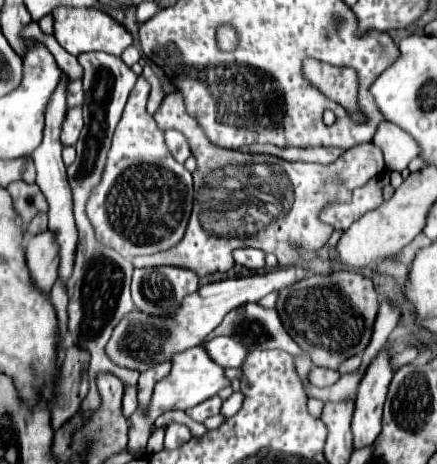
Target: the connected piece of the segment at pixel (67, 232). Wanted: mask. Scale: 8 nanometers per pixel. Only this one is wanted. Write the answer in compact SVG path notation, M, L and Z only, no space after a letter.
M63 75L61 83L57 85L57 91L53 93L49 107L45 111L45 137L43 143L35 149L33 163L37 169L37 185L41 189L41 193L47 197L49 203L49 231L53 233L55 243L59 245L59 279L63 279L63 283L67 283L67 279L73 273L73 265L75 265L75 253L77 253L77 225L73 219L73 193L69 189L69 181L67 181L67 169L65 163L61 159L61 141L59 141L59 133L61 133L61 123L63 123L63 115L65 115L65 81L67 77Z

